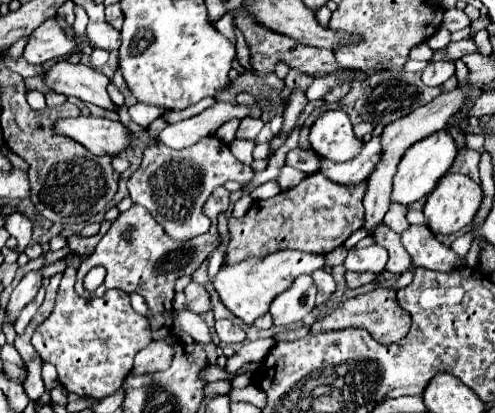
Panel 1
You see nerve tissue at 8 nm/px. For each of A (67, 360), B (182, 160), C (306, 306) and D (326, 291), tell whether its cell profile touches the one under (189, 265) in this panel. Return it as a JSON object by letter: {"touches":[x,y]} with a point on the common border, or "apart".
{"A":{"touches":[94,296]},"B":{"touches":[163,226]},"C":"apart","D":"apart"}

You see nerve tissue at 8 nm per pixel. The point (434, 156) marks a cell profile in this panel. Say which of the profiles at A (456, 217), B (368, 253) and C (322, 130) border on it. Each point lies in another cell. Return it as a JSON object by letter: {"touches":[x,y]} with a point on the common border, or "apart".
{"A":{"touches":[435,184]},"B":"apart","C":"apart"}

